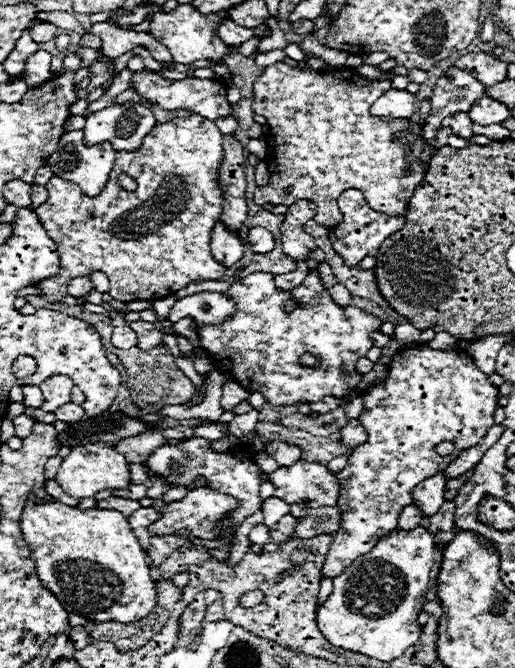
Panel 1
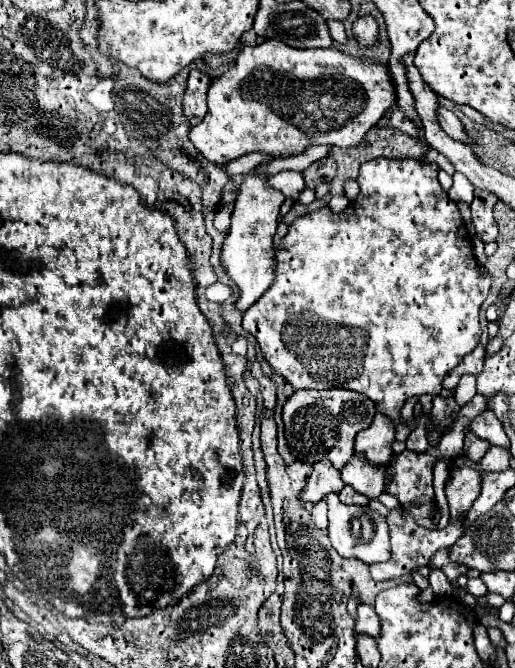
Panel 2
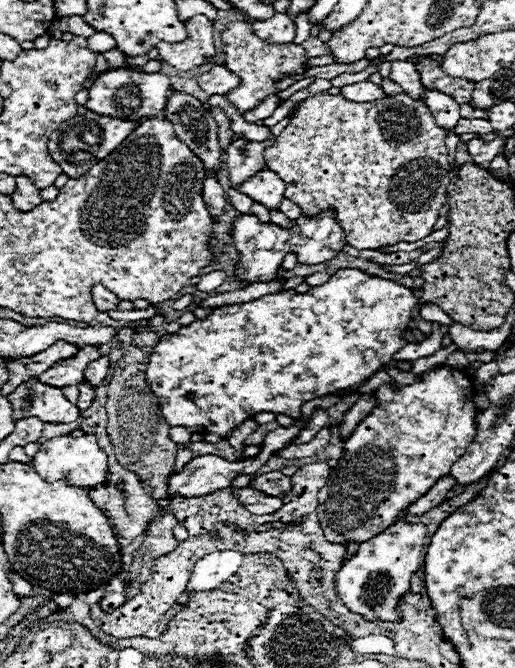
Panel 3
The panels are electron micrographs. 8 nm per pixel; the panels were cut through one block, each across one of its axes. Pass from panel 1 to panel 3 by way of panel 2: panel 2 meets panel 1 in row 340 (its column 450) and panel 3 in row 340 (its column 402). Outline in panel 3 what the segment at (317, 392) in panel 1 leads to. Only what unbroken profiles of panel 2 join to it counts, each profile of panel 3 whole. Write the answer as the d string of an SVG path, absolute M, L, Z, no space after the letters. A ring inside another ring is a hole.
M344 268L338 270L336 274L332 274L332 278L322 284L322 286L314 286L312 290L308 290L306 294L298 294L294 290L284 290L284 292L276 292L276 294L268 294L262 296L258 300L252 302L244 302L244 304L226 304L220 308L214 308L204 320L196 320L188 326L182 326L176 334L166 334L158 340L158 344L152 350L150 362L148 362L148 370L146 370L146 382L152 388L152 392L160 398L162 404L162 414L166 418L166 422L170 426L186 426L190 432L210 432L210 434L218 434L222 440L228 438L228 432L238 428L244 420L252 418L254 414L260 412L274 412L274 414L286 414L294 420L298 420L298 410L314 400L314 398L322 398L328 394L336 394L336 392L344 392L344 390L358 390L360 384L372 376L378 368L382 368L384 364L388 364L394 356L394 352L398 352L402 346L406 346L406 340L400 336L402 330L408 326L408 320L412 318L412 308L418 304L418 298L414 296L412 290L394 284L390 280L382 280L382 278L372 278L366 276L360 270L354 268ZM188 394L194 394L194 400L188 400Z

